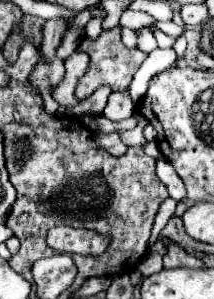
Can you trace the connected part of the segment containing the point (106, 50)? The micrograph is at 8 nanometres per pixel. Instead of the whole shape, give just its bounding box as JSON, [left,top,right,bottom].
[75,26,147,100]

